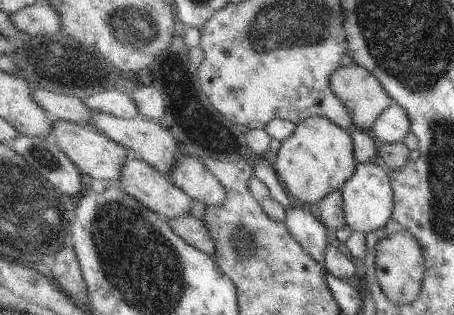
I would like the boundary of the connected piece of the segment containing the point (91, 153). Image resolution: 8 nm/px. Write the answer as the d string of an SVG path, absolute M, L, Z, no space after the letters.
M54 119L54 122L55 128L52 130L50 138L54 138L57 146L70 158L80 173L106 181L116 181L121 178L124 164L129 157L127 149L122 144L113 142L92 126L57 119Z

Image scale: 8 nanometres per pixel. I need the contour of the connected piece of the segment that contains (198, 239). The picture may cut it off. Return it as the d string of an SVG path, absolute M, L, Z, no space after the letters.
M188 214L178 219L168 221L169 226L190 246L204 252L210 259L216 257L215 245L210 232L205 228L204 222Z

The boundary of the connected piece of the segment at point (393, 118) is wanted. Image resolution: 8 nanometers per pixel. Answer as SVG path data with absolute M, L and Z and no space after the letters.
M394 102L376 118L370 130L378 145L402 142L411 131L410 118L400 104Z

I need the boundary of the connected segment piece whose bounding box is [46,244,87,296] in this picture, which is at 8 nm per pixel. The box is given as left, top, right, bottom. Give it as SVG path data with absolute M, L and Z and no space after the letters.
M69 244L54 256L56 257L54 266L46 271L52 276L54 282L70 296L87 292L86 282L74 248Z

